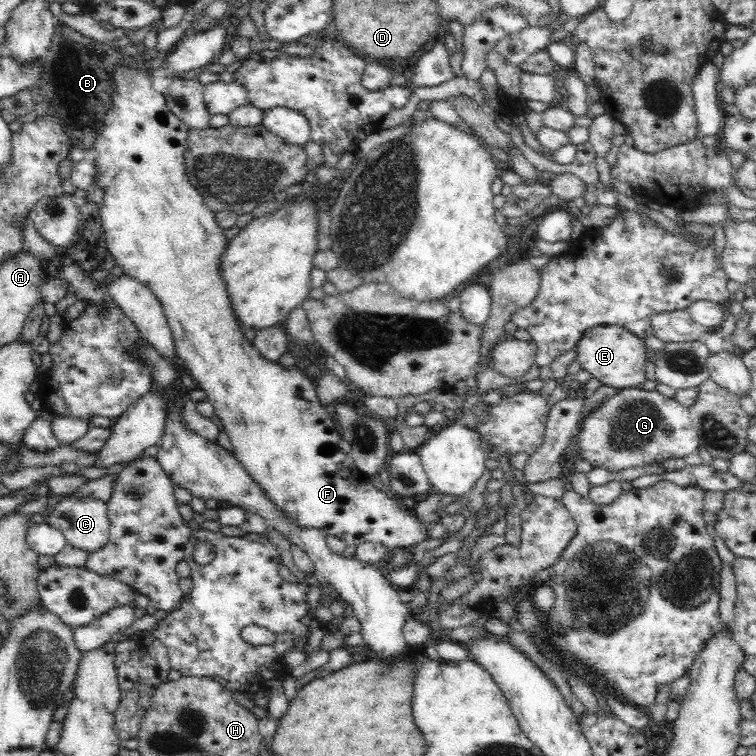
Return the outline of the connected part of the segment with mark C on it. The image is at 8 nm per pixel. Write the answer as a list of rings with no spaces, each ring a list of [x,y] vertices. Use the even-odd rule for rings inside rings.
[[[60,496],[60,500],[56,500],[52,512],[45,521],[64,534],[67,544],[87,550],[90,554],[108,542],[110,519],[107,504],[102,500],[96,500],[94,496]]]

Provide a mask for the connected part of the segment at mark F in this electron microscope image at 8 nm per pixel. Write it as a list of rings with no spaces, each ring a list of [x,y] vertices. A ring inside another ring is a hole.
[[[138,66],[132,68],[118,67],[114,70],[115,82],[114,92],[112,93],[111,107],[108,109],[104,124],[98,132],[92,148],[84,150],[82,156],[88,160],[93,160],[97,170],[97,186],[104,188],[103,202],[100,204],[100,214],[102,220],[102,230],[108,244],[108,250],[124,275],[130,276],[138,280],[141,284],[148,286],[152,293],[156,295],[158,301],[162,303],[164,315],[168,320],[168,325],[172,330],[173,339],[175,342],[175,351],[178,361],[182,362],[182,367],[188,369],[192,374],[192,378],[196,381],[196,387],[206,393],[206,400],[212,403],[215,414],[220,418],[223,424],[224,434],[229,436],[232,443],[232,453],[243,464],[243,467],[248,471],[248,474],[257,481],[257,483],[267,492],[273,504],[283,512],[284,516],[291,518],[296,525],[300,527],[310,527],[314,529],[322,529],[328,536],[336,536],[340,540],[344,540],[346,544],[354,544],[359,547],[363,542],[381,542],[386,548],[405,548],[412,544],[417,544],[423,540],[427,540],[427,524],[413,514],[408,512],[399,501],[394,500],[383,490],[380,490],[372,483],[372,479],[368,478],[355,465],[354,459],[348,453],[344,453],[340,449],[340,435],[336,425],[326,408],[320,403],[316,386],[308,376],[298,367],[286,368],[280,365],[279,361],[272,362],[266,360],[258,350],[252,340],[248,340],[244,334],[244,327],[240,325],[240,321],[236,319],[236,313],[232,309],[232,301],[228,295],[228,285],[224,283],[222,274],[222,260],[226,248],[228,248],[229,240],[222,233],[223,228],[216,222],[215,212],[204,202],[202,195],[194,188],[194,185],[188,180],[186,171],[184,170],[184,159],[182,152],[186,144],[186,134],[188,127],[178,120],[172,111],[166,107],[164,95],[155,89],[152,89],[150,77],[153,74],[151,71],[144,71]]]

